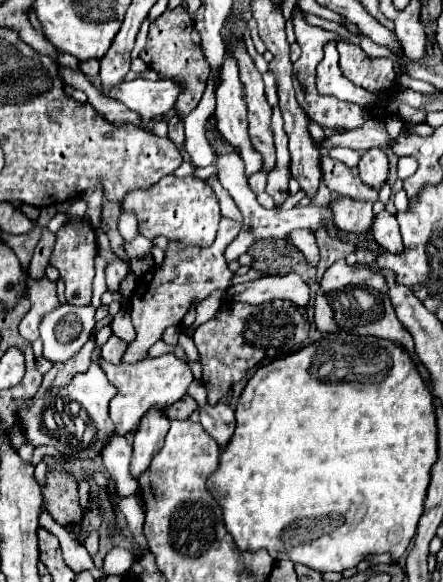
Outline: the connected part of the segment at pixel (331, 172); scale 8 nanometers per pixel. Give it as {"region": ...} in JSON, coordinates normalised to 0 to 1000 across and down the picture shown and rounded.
{"region":[[[727,266],[722,290],[727,290],[727,311],[736,314],[736,321],[749,332],[790,335],[808,345],[849,345],[853,342],[853,328],[813,314],[808,290],[786,287],[772,277],[758,277],[740,266]]]}

